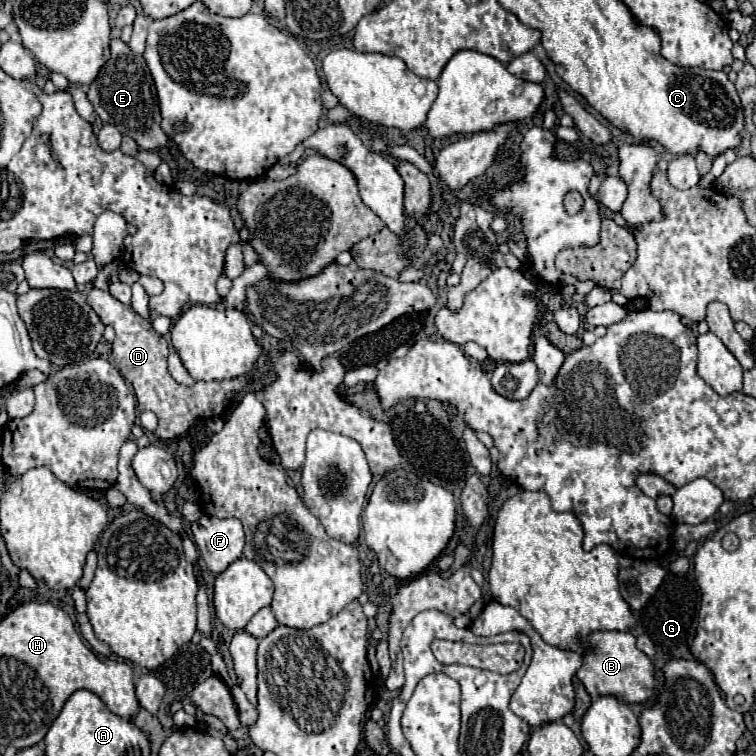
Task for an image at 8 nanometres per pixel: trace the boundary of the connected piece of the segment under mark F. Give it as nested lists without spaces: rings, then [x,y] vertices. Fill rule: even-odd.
[[[202,515],[192,523],[192,535],[200,557],[214,575],[222,573],[230,563],[242,557],[244,529],[238,519]]]

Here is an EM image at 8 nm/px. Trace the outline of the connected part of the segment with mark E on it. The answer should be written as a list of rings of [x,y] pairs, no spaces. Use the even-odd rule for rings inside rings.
[[[120,37],[112,39],[110,49],[112,49],[112,55],[108,63],[100,69],[100,75],[92,81],[88,89],[88,99],[94,105],[96,115],[104,123],[116,125],[124,135],[130,135],[140,149],[158,151],[166,147],[170,137],[166,137],[160,125],[162,115],[160,115],[158,95],[156,95],[156,87],[144,57],[134,55]]]

